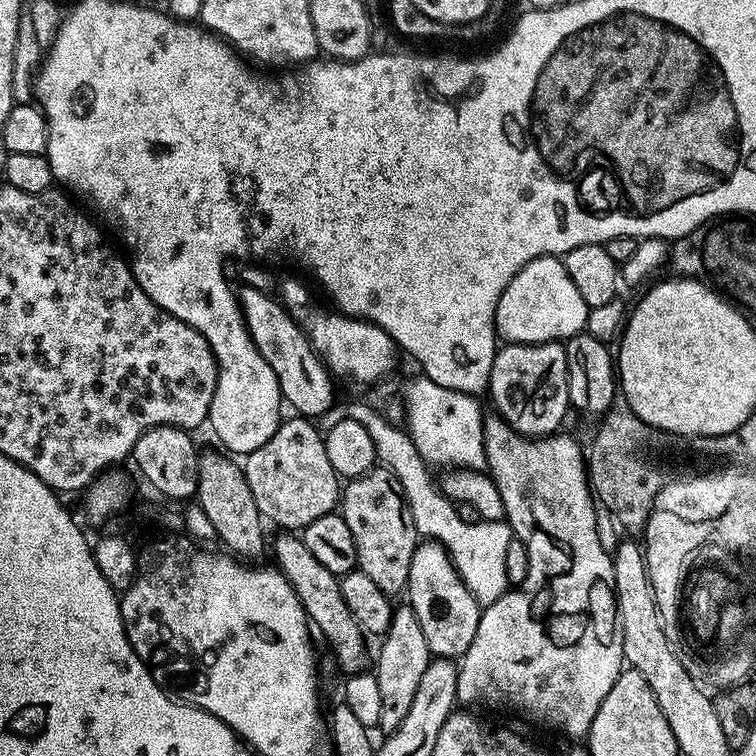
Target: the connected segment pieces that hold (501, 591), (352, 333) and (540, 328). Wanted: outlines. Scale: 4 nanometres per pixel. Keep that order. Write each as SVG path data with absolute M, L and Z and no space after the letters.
M352 404L346 416L366 426L366 434L370 434L374 441L379 463L389 468L398 482L402 482L404 497L412 511L417 533L429 540L436 540L447 550L466 590L474 594L481 606L498 602L498 598L502 598L510 588L506 578L506 549L514 539L512 527L504 520L464 519L461 509L441 492L434 476L432 480L428 473L431 472L429 465L425 464L422 454L418 454L418 446L414 446L407 431L389 420L383 411L375 412L368 404Z
M288 276L279 281L278 296L302 331L308 335L312 349L337 381L353 380L356 384L376 384L383 376L388 376L395 370L396 356L398 357L396 343L377 324L358 316L347 316L331 307L328 309L320 304L312 304L311 290L296 276Z
M539 256L534 258L534 262L522 266L522 270L514 274L510 286L502 290L502 298L498 298L496 307L496 331L499 339L509 344L545 344L551 340L563 342L585 331L588 309L586 302L582 302L582 294L578 294L574 282L570 282L563 259L559 256Z

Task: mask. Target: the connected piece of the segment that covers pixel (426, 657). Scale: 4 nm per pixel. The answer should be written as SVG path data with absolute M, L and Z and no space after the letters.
M400 602L392 609L390 626L379 641L380 653L374 656L374 675L380 692L380 713L378 728L387 734L398 730L406 719L406 713L414 703L414 694L418 691L418 681L426 674L426 666L434 658L430 646L426 646L426 637L422 634L422 626L418 622L418 614L406 602Z

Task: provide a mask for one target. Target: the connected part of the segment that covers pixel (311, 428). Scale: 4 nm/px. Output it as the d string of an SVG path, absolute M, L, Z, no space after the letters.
M285 419L274 430L270 442L247 453L242 460L261 517L269 525L277 524L280 530L302 530L317 518L336 512L342 495L342 480L330 466L330 458L326 458L321 429L316 429L311 419L292 419L296 420Z

